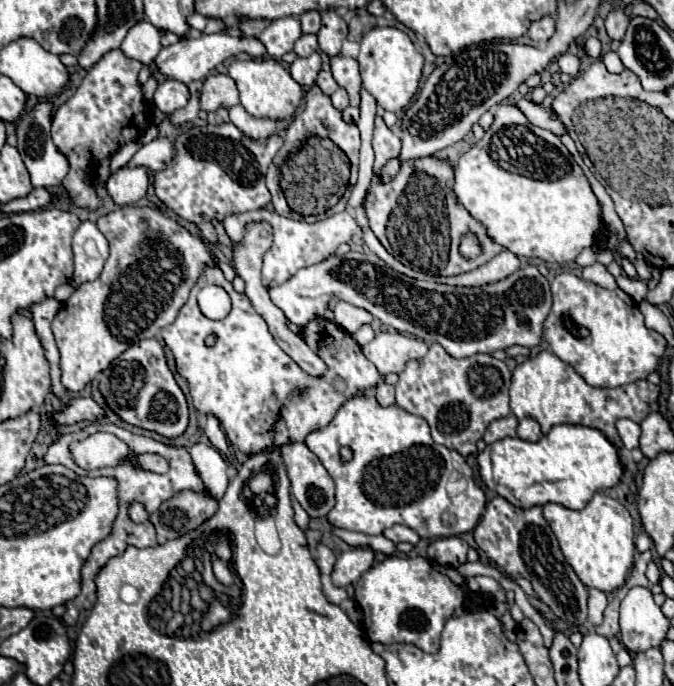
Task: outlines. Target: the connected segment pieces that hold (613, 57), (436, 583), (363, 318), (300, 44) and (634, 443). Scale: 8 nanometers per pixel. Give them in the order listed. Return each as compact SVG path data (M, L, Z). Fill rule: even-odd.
M608 52L608 54L604 54L604 56L602 56L602 60L604 60L606 68L608 68L612 74L618 74L618 72L622 72L622 70L624 70L624 64L620 62L620 58L618 58L618 54L616 54L616 52Z
M388 556L368 570L356 584L356 602L362 608L362 626L370 642L414 644L424 652L438 652L440 632L454 610L464 604L466 580L456 568L434 564L428 558Z
M338 302L336 306L334 306L334 322L340 326L340 328L344 328L346 332L350 332L350 334L354 334L362 324L366 324L366 322L372 322L372 316L366 312L366 310L362 310L362 308L356 308L356 306L352 306L352 304L348 304L348 302Z
M302 34L296 44L294 44L294 52L298 56L310 56L312 52L316 52L318 48L318 40L316 40L316 34Z
M622 418L622 420L616 422L616 428L620 432L620 438L622 438L626 450L632 450L632 448L638 448L640 446L638 440L640 440L640 432L642 430L640 430L640 426L636 422L632 422L628 418Z

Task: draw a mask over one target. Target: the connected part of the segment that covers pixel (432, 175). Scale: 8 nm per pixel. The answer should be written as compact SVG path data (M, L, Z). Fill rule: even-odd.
M376 116L372 146L376 152L376 162L374 162L374 178L366 194L366 212L372 232L396 260L424 274L456 276L486 264L504 250L500 244L492 242L486 236L486 228L478 220L474 220L466 212L466 208L456 200L456 194L452 190L454 174L450 164L440 162L432 156L410 160L402 164L398 176L392 182L380 184L376 176L382 164L398 156L400 152L400 138L392 134L392 130L384 124L382 116ZM466 232L474 232L478 236L478 242L482 244L482 252L474 260L466 260L458 252L460 236L464 236Z

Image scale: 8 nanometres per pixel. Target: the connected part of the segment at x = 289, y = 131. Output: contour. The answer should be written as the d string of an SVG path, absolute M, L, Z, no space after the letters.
M316 84L306 90L304 104L300 106L300 110L296 112L296 116L294 116L292 122L288 124L288 128L286 128L286 138L284 138L284 148L286 148L288 152L298 152L305 143L306 138L310 138L312 134L330 136L330 140L334 140L334 144L338 144L338 148L344 148L344 152L346 152L346 156L350 156L350 164L352 164L350 186L354 186L356 180L358 180L358 150L360 150L358 128L356 128L356 124L348 124L348 122L342 120L342 112L338 112L338 110L330 104L330 98L328 98L326 94L322 94L322 90L320 90Z

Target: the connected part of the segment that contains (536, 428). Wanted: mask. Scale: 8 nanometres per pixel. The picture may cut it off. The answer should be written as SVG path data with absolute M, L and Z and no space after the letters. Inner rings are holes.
M524 418L518 424L518 438L528 440L528 442L538 442L542 438L540 424L534 418Z

